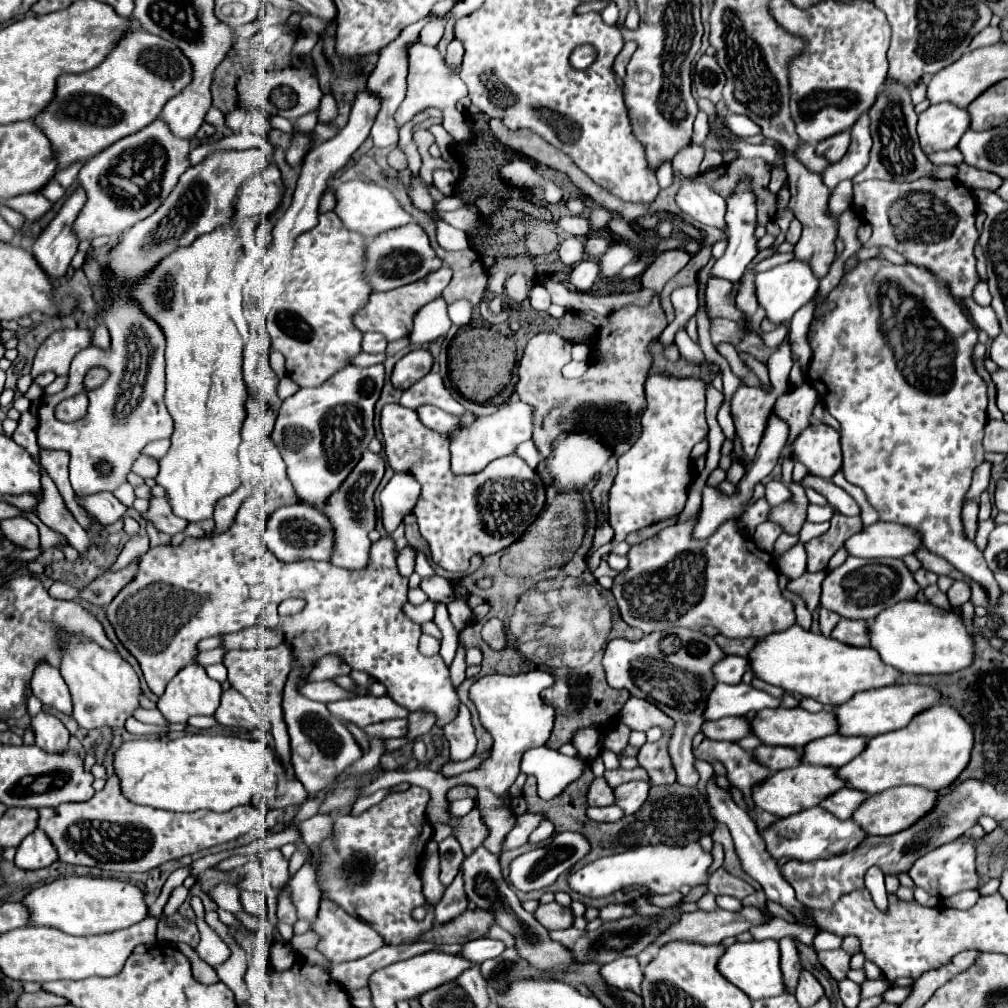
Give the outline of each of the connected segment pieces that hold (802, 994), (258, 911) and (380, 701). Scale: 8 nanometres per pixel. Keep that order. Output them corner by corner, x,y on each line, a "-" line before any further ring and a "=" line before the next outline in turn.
802,971
794,995
796,995
800,1007
810,1007
812,1003
816,1003
816,1001
820,999
820,995
824,995
824,989
822,989
822,985
814,979
812,973
=
242,891
240,901
242,901
242,909
246,913
252,913
252,915
256,915
260,919
266,919
266,897
264,895
=
364,695
364,697
342,699
342,701
328,703
328,709
338,719
352,721
358,727
368,727
372,723
380,723
380,721
396,719
396,717
408,717
408,713
410,713
410,711
404,711
404,707
400,707
388,695
384,695
384,697

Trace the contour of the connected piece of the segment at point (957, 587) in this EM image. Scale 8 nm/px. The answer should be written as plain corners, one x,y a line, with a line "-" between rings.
954,581
954,585
948,591
948,599
952,607
962,607
970,599
970,587
964,581

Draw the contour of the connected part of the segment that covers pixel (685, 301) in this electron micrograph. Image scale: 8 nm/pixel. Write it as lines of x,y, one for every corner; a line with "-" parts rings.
678,287
672,293
672,305
676,309
676,319
666,327
662,333
662,343
672,343
674,335
680,327
686,325
686,321
698,311
698,297
696,297
696,287

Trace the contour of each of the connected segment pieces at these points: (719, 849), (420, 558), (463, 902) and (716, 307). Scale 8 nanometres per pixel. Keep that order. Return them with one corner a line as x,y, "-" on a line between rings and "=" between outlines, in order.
714,842
712,848
712,855
713,855
713,863
710,865
708,869
708,874
712,874
716,869
722,867
724,862
724,851
722,845
717,842
=
417,550
414,571
422,579
426,578
426,577
431,577
432,575
435,575
435,571
432,568
431,564
429,563
426,555
422,551
419,551
419,550
=
458,873
458,877
454,879
452,885
448,885
442,901
434,907
434,923
436,925
444,925
448,921
452,921
454,917
462,915
468,907
468,897
464,891
464,881
462,881
462,873
=
714,275
708,277
706,285
706,309
710,321
716,317
732,319
732,321
742,321
744,317
740,315
734,297
730,297
734,283
728,283
726,279
716,279

